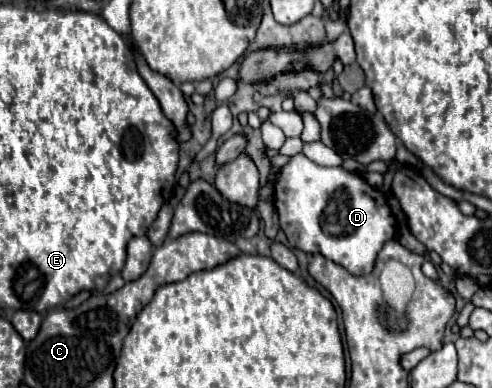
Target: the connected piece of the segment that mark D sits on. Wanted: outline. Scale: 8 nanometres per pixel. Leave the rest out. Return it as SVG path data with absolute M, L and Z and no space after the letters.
M304 154L292 156L290 162L280 170L274 204L280 216L280 228L284 230L292 248L302 250L306 254L322 254L324 258L344 266L354 276L364 276L372 272L378 252L382 250L384 242L388 242L396 232L394 216L380 190L372 188L360 174L346 172L340 166L338 168L318 166Z

